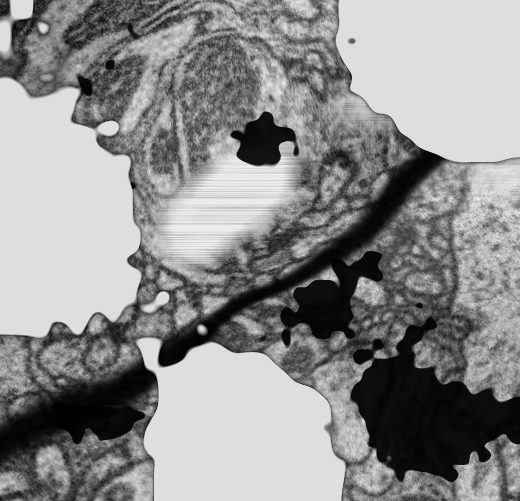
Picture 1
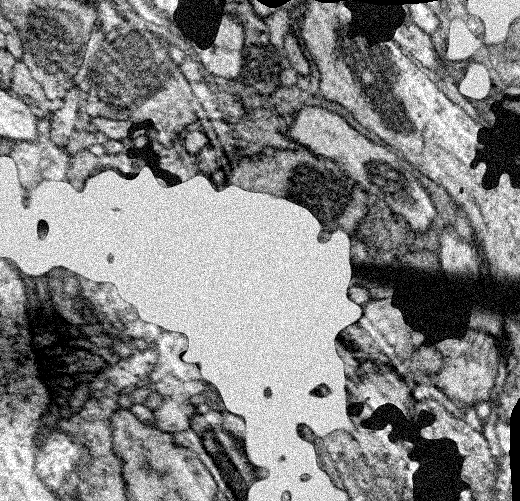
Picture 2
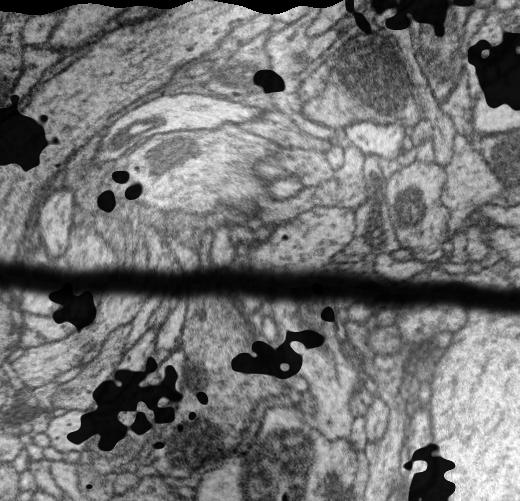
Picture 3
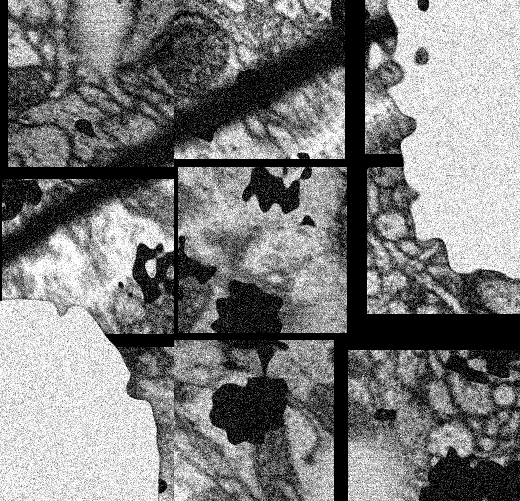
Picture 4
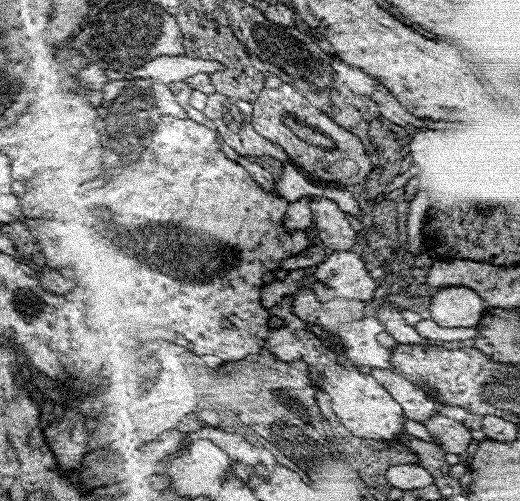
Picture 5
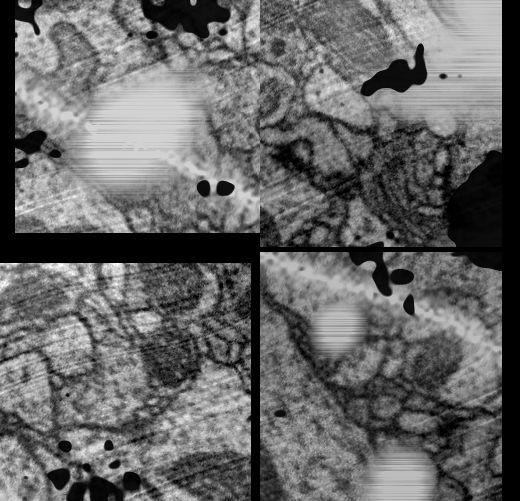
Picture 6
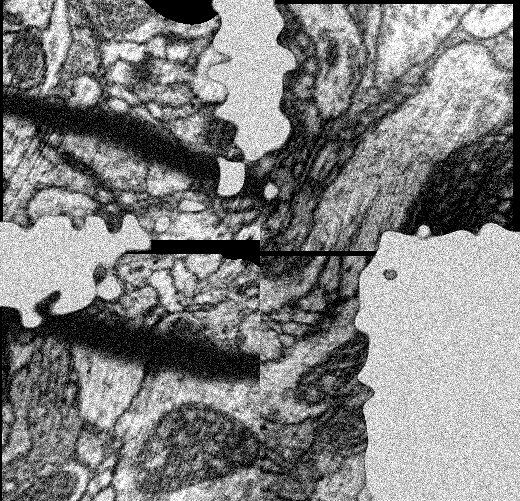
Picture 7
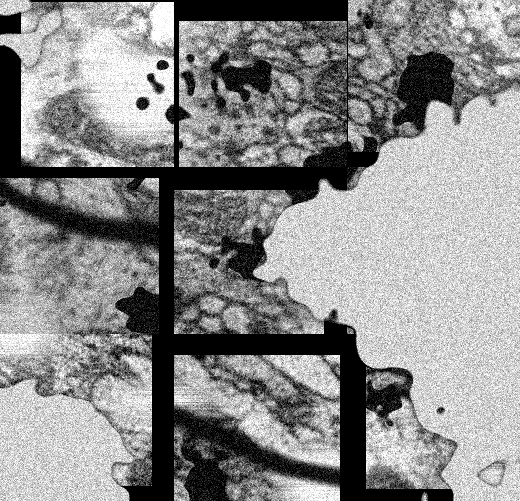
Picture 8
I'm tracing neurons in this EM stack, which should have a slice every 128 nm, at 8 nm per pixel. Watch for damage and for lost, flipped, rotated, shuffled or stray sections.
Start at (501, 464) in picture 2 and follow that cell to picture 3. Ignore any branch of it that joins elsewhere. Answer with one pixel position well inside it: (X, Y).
(3, 448)

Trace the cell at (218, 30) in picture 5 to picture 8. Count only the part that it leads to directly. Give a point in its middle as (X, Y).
(235, 116)

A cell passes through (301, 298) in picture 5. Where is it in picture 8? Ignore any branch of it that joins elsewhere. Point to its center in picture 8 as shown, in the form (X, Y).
(360, 111)

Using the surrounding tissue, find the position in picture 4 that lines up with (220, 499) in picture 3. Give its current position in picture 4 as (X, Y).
(305, 447)

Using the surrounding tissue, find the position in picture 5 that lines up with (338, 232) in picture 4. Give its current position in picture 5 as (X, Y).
(255, 290)

